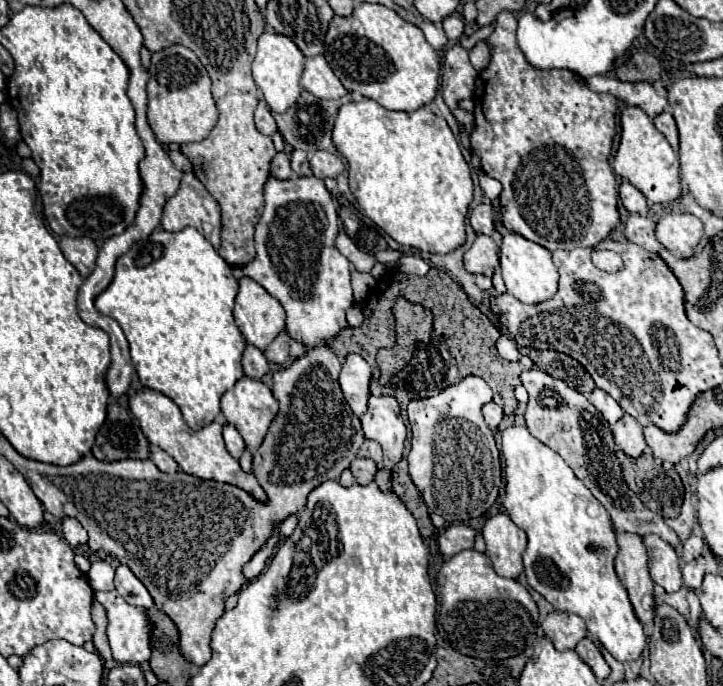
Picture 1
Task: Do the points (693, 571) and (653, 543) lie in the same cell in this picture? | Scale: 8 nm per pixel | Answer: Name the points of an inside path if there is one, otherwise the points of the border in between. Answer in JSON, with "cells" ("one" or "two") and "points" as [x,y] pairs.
{"cells":"two","points":[[681,563],[681,571],[683,574],[684,586]]}

